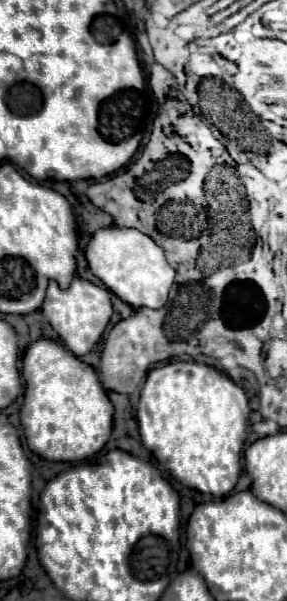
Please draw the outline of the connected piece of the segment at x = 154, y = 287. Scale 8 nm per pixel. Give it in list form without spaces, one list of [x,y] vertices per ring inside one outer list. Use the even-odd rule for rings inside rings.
[[[100,228],[90,238],[84,256],[102,284],[132,308],[162,308],[174,284],[174,270],[164,258],[164,250],[146,234],[134,228]]]

